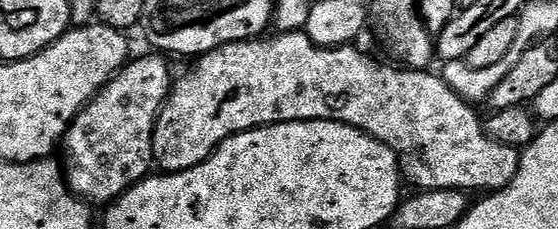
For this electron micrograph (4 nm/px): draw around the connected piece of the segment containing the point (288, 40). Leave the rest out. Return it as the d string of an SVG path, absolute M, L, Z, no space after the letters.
M277 32L274 35L274 38L261 36L256 40L232 42L210 54L200 55L194 61L197 63L174 81L153 129L153 160L162 171L178 174L187 168L195 168L210 158L219 144L245 130L254 130L256 126L327 120L366 130L375 140L387 144L387 148L397 153L397 165L401 167L404 181L408 185L410 182L418 191L496 192L515 180L521 150L490 138L483 118L447 85L440 73L384 66L381 62L372 62L353 44L316 46L304 32Z

